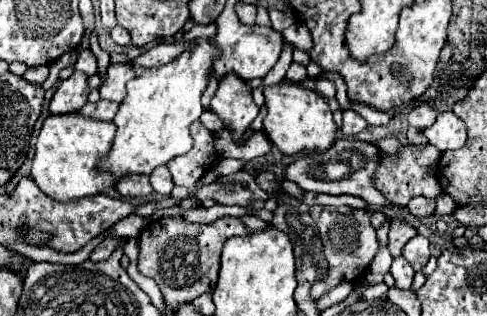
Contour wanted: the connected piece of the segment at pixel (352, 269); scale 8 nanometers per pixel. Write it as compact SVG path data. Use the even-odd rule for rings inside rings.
M310 207L310 215L316 221L318 229L322 229L322 245L324 245L324 255L328 261L328 273L322 279L324 283L314 283L310 293L312 299L320 299L324 293L328 293L330 289L334 289L336 285L340 285L342 281L358 281L362 275L362 269L366 273L366 269L370 267L372 259L376 257L376 253L380 251L380 243L376 239L376 229L370 223L368 211L366 209L350 209L350 207L342 207L342 209L328 209L328 207ZM334 227L338 227L338 235L334 235Z

